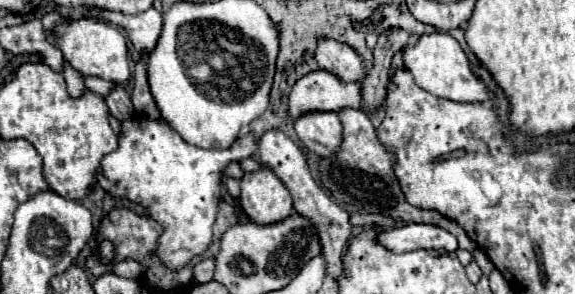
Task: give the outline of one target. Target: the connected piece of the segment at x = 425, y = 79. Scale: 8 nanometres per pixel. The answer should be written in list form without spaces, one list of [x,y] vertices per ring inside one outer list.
[[[447,32],[423,34],[415,46],[407,46],[403,50],[403,62],[405,62],[405,68],[413,74],[415,82],[423,90],[427,90],[439,98],[447,98],[447,100],[455,100],[455,102],[485,102],[495,96],[487,88],[487,84],[471,72],[467,54],[459,46],[459,42]]]

